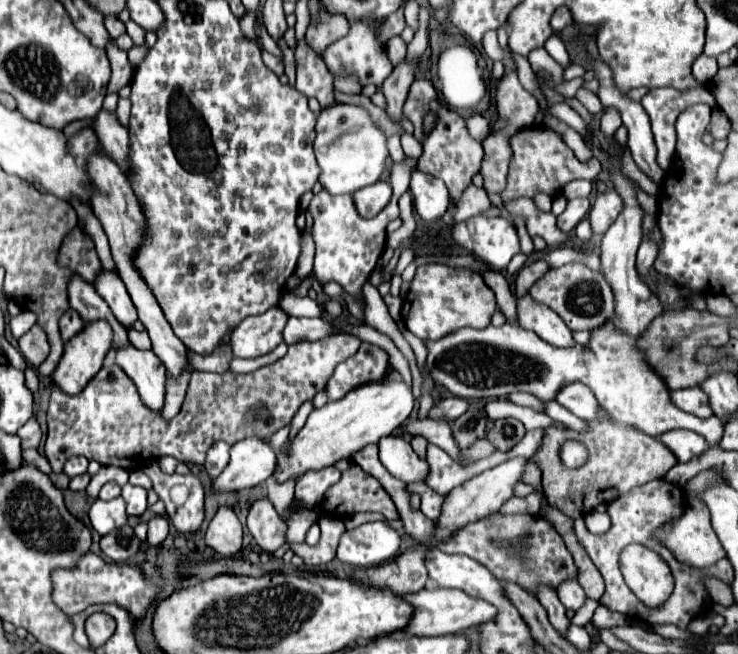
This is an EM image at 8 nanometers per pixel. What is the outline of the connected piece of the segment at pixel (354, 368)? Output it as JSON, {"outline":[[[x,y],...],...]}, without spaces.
{"outline":[[[362,343],[358,353],[352,355],[350,359],[342,361],[332,377],[328,379],[328,399],[336,401],[342,399],[348,391],[366,385],[366,383],[374,383],[386,377],[388,373],[388,353],[372,343]]]}

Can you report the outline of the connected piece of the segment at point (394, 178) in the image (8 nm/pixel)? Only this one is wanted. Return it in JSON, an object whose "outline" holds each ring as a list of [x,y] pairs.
{"outline":[[[406,157],[401,163],[395,163],[391,168],[390,184],[393,195],[387,206],[372,219],[364,219],[358,215],[352,195],[330,195],[328,191],[320,191],[314,195],[310,203],[310,213],[314,217],[312,223],[312,239],[316,243],[316,257],[314,257],[314,273],[320,285],[336,281],[344,287],[344,291],[352,297],[362,295],[362,285],[368,281],[370,273],[374,271],[378,257],[386,245],[386,223],[400,215],[398,200],[409,190],[412,171],[417,166],[417,159]]]}

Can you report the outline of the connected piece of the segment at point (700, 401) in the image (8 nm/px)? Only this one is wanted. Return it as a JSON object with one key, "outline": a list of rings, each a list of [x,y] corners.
{"outline":[[[698,387],[672,391],[672,401],[682,411],[692,413],[696,417],[710,417],[712,415],[712,407],[708,403],[708,395],[702,389],[698,389]]]}

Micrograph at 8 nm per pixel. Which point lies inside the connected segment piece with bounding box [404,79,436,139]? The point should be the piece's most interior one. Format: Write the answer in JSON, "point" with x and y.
{"point":[416,106]}

